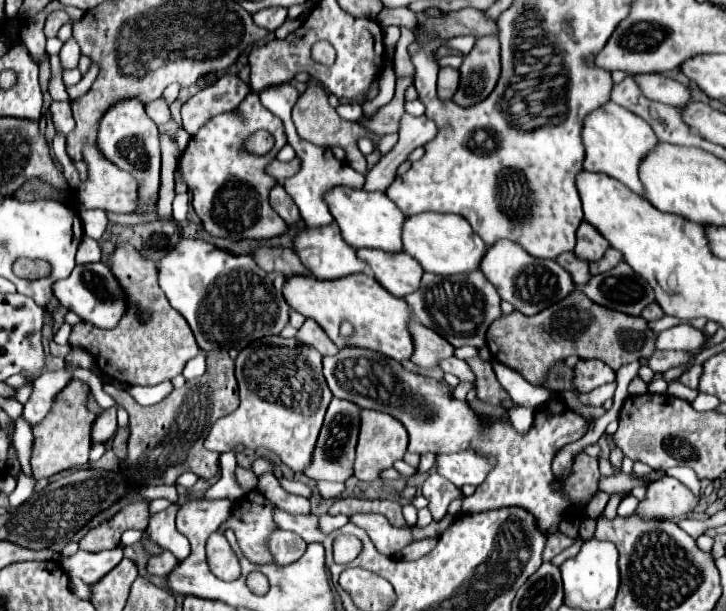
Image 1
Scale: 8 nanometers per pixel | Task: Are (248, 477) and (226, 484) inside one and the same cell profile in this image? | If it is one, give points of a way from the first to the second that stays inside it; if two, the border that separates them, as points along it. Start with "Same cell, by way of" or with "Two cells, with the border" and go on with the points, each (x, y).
Two cells, with the border (238, 467), (238, 469), (236, 470), (237, 481), (241, 484), (241, 487), (246, 492), (248, 492)

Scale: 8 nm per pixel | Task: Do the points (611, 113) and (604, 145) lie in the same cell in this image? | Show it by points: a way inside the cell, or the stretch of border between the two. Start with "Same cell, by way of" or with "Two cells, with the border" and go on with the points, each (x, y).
Same cell, by way of (609, 132)

